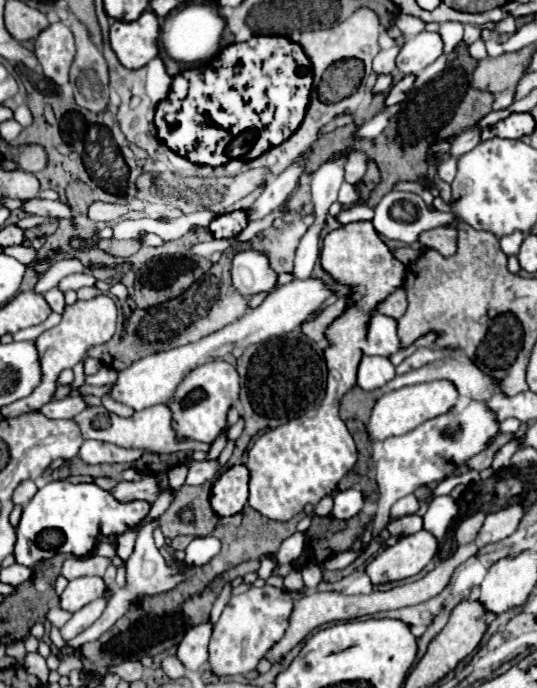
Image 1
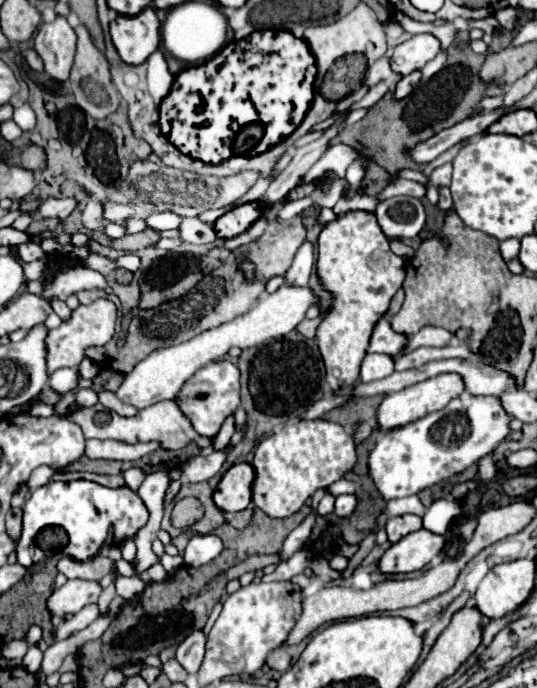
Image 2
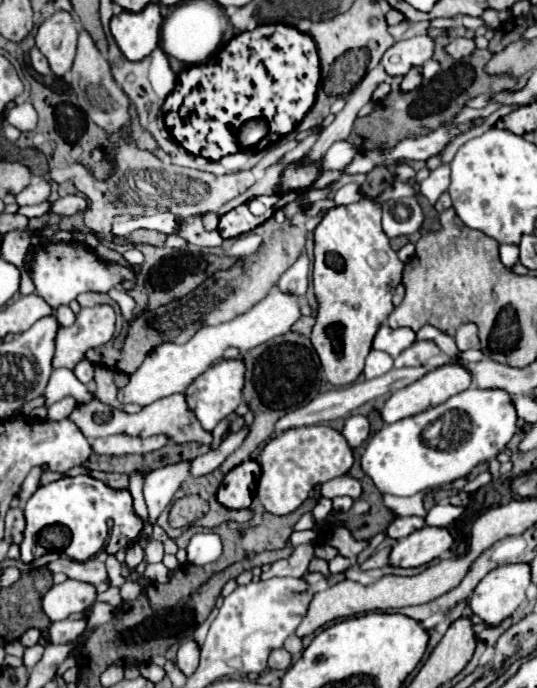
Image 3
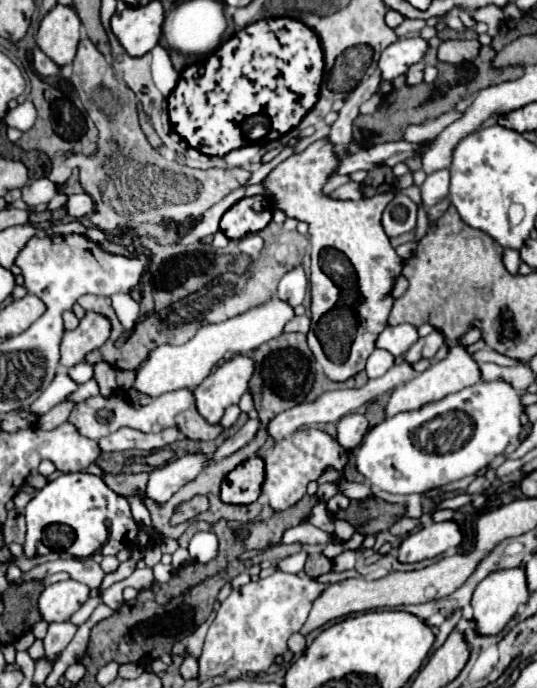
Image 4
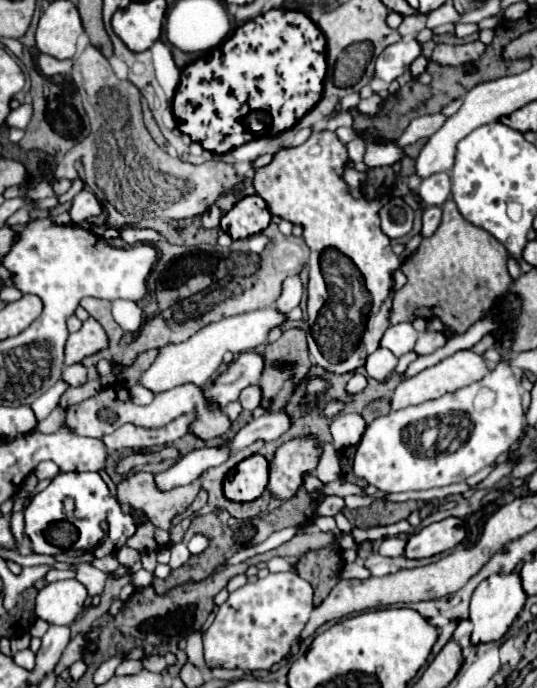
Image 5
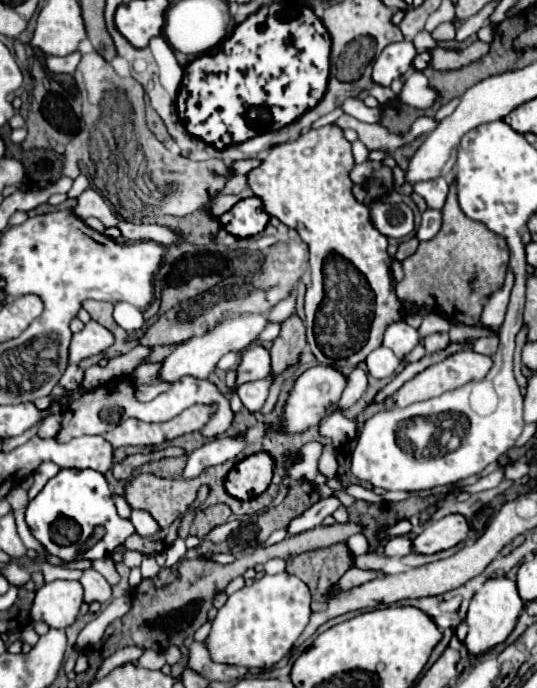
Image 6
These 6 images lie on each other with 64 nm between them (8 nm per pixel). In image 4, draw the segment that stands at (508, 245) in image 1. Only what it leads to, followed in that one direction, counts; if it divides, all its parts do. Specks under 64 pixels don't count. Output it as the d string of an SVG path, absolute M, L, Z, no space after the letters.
M506 250L504 252L504 266L510 274L518 274L518 266L520 266L520 254L516 250Z

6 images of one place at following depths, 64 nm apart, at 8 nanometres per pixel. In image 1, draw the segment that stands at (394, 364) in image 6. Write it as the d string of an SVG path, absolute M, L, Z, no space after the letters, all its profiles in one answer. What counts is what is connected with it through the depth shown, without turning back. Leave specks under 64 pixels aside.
M362 356L358 368L358 386L362 390L378 390L396 376L394 366L384 356Z

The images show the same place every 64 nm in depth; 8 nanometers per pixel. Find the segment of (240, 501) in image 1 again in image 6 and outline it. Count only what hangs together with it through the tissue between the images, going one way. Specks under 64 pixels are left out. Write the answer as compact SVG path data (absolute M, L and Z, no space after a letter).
M268 452L252 454L240 460L226 478L226 490L238 500L250 500L260 496L272 482L274 458Z

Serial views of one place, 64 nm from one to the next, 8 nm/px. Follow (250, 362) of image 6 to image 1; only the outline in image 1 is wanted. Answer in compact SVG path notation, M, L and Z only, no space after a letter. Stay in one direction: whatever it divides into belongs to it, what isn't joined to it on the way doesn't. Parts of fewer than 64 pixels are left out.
M210 360L192 370L176 388L168 406L174 412L174 428L178 438L194 438L212 444L226 426L226 414L238 400L238 372L224 360Z

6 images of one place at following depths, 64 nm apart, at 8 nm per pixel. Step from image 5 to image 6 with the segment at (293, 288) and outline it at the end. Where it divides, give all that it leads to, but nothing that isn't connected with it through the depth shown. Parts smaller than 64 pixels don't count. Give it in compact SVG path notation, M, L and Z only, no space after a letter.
M294 294L288 296L286 300L282 300L278 306L274 306L274 308L270 310L268 320L270 320L270 322L282 322L282 320L286 320L286 318L294 312L294 302L296 302Z

